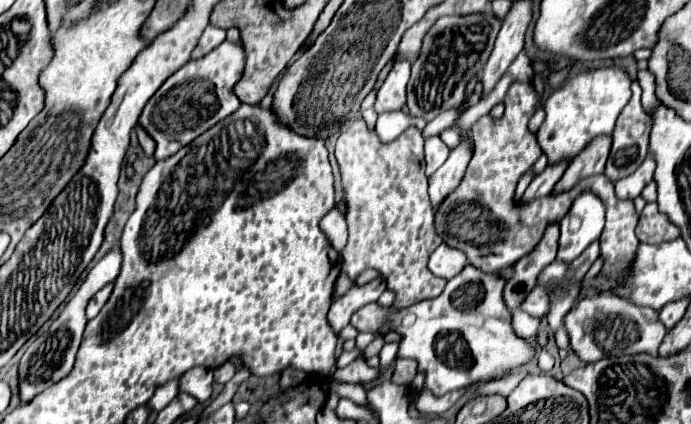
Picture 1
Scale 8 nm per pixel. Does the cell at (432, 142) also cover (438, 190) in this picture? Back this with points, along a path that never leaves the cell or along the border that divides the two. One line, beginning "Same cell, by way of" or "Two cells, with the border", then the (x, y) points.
Two cells, with the border (428, 176), (433, 175), (447, 161), (450, 150)

